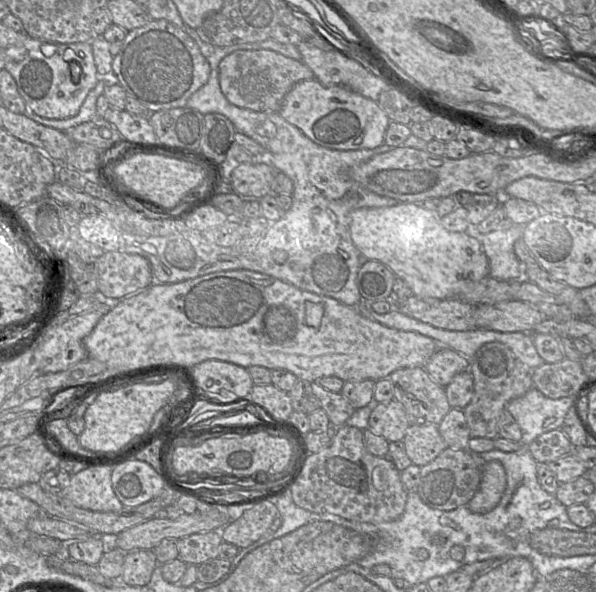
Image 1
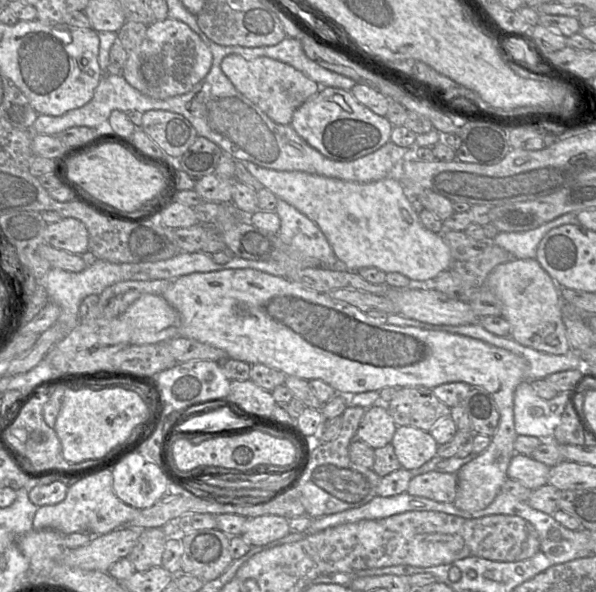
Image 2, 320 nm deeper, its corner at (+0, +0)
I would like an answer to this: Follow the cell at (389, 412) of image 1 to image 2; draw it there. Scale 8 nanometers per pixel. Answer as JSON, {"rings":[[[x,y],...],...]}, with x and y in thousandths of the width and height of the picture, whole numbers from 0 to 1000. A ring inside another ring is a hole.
{"rings":[[[634,681],[614,691],[602,716],[597,742],[626,758],[641,757],[658,747],[666,721],[649,684]]]}

